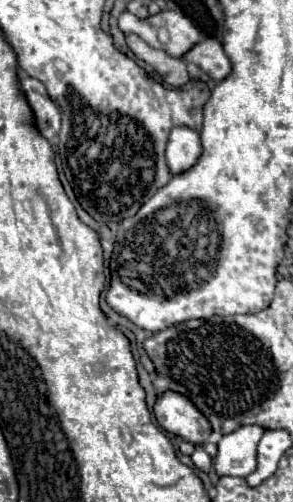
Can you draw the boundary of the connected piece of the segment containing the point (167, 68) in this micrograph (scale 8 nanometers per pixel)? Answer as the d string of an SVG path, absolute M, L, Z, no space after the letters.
M127 35L127 45L129 49L135 53L137 59L145 61L153 71L157 71L169 85L173 87L181 87L185 83L189 83L189 73L187 73L187 65L183 59L171 57L169 53L165 53L163 49L155 49L151 45L147 45L139 35Z

